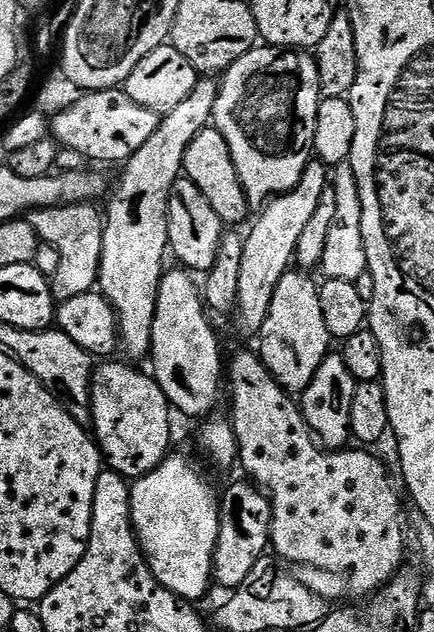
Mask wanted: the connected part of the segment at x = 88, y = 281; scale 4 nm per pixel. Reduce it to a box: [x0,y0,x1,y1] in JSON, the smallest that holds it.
[26,202,104,303]

